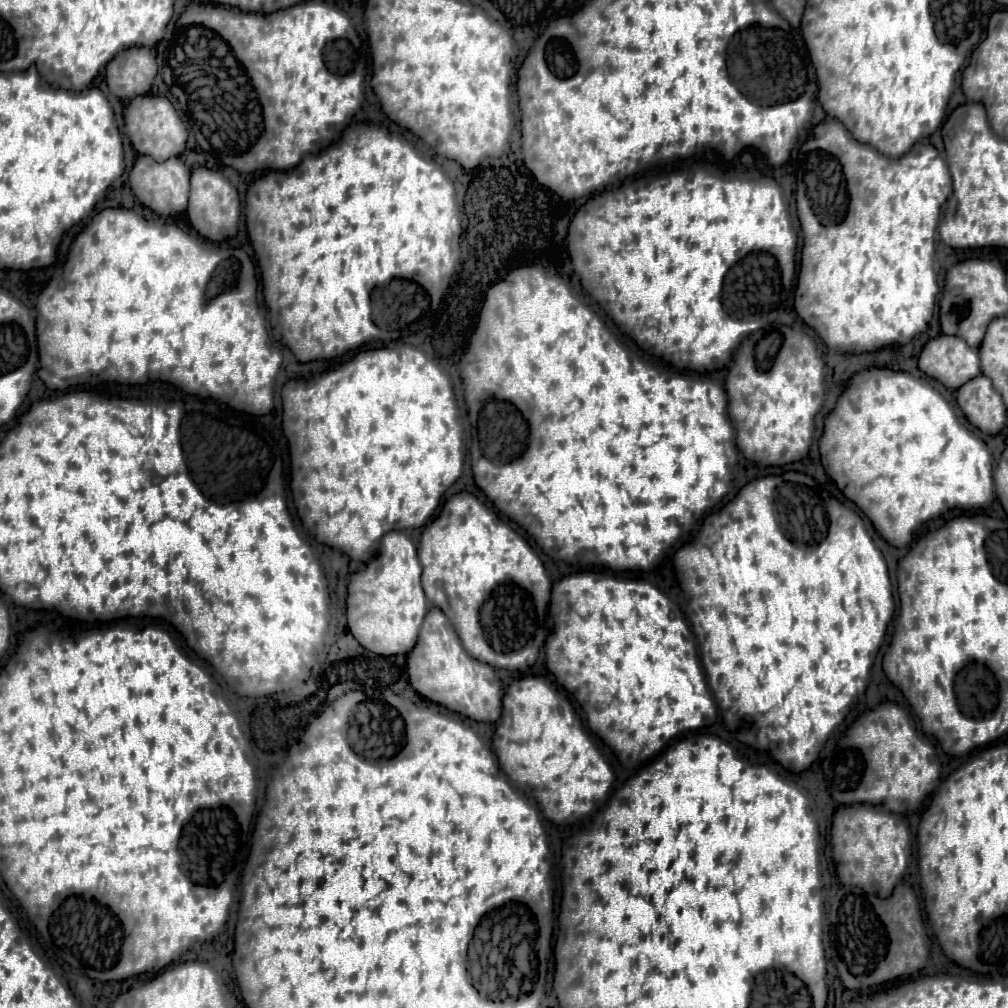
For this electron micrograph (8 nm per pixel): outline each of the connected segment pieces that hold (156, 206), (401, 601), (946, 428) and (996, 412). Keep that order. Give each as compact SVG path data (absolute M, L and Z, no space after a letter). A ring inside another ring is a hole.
M138 156L132 170L130 170L130 188L140 204L152 208L156 214L170 214L182 212L188 204L188 190L190 190L190 170L180 160L180 156L172 156L164 162L154 162L150 156Z
M392 530L380 540L378 556L348 576L346 622L354 638L370 652L380 656L406 654L414 648L422 620L428 612L420 584L422 566L414 542L400 530Z
M866 368L844 386L834 410L824 418L820 460L826 474L874 524L892 546L906 546L912 532L946 510L986 508L994 500L992 456L982 438L962 426L944 396L924 378L892 368Z
M980 374L974 380L968 380L956 390L956 400L966 418L984 434L998 434L1002 430L1006 406L988 376Z

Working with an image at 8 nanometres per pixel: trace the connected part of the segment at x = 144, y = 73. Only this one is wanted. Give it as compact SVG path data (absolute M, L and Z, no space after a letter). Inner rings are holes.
M128 48L106 64L106 84L120 100L148 94L156 70L150 48Z

